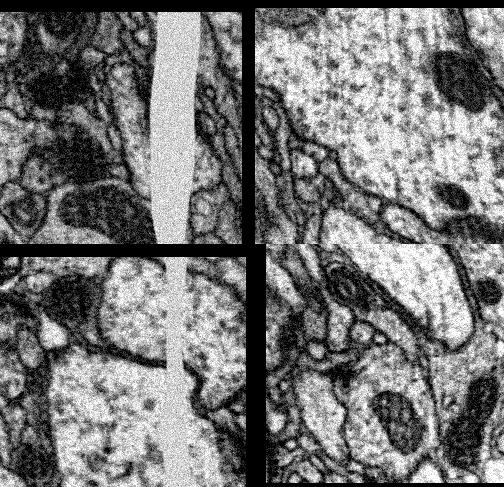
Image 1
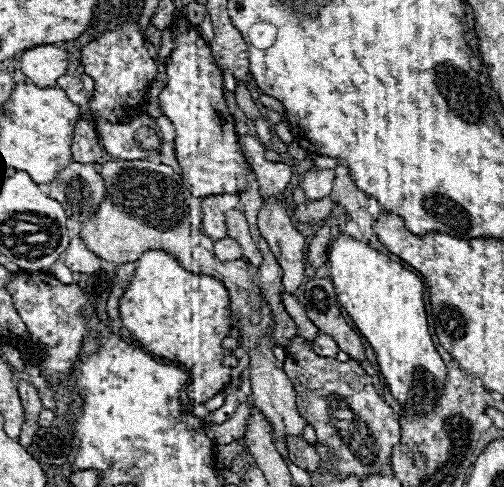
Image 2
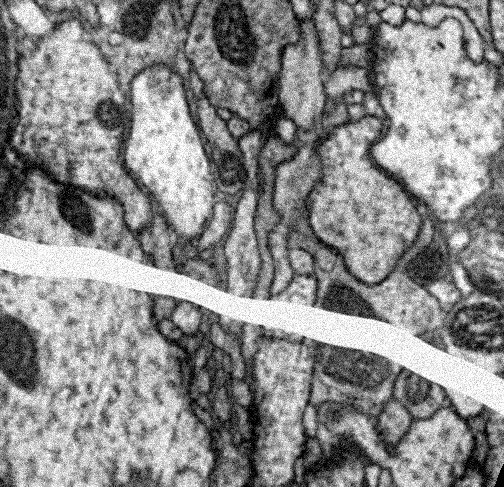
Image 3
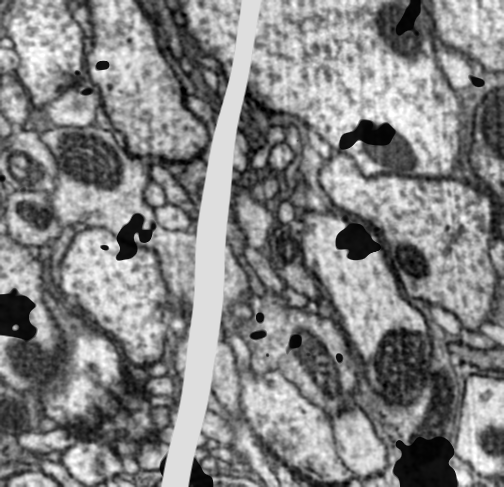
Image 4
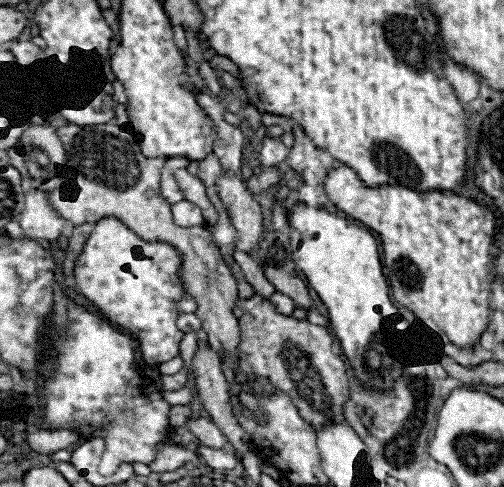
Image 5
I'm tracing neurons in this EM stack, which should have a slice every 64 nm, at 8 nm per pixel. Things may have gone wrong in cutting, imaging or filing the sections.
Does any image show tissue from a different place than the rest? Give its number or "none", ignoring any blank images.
none

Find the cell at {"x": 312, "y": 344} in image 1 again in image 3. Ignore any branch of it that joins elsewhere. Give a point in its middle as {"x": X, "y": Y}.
{"x": 285, "y": 128}

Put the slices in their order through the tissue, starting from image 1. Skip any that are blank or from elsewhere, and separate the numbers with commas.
1, 3, 2, 5, 4

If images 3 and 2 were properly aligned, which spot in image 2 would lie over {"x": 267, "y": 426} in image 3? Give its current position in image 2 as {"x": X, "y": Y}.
{"x": 207, "y": 109}

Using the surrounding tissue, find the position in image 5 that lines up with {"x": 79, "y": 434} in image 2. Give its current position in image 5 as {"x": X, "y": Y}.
{"x": 39, "y": 398}

